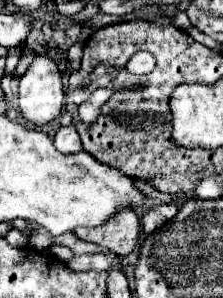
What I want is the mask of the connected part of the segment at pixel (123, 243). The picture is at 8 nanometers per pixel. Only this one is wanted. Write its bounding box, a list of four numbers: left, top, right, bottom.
[74,210,140,256]

